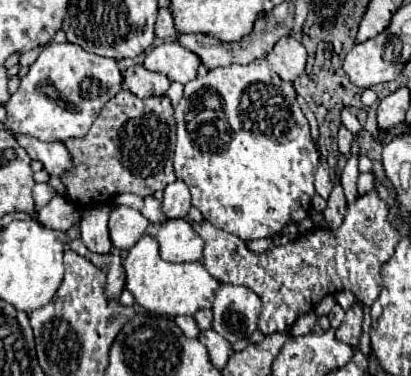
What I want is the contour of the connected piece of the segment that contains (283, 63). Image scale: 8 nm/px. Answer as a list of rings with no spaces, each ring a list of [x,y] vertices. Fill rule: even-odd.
[[[282,37],[266,57],[270,69],[280,75],[282,81],[294,81],[304,73],[306,49],[294,37]]]

